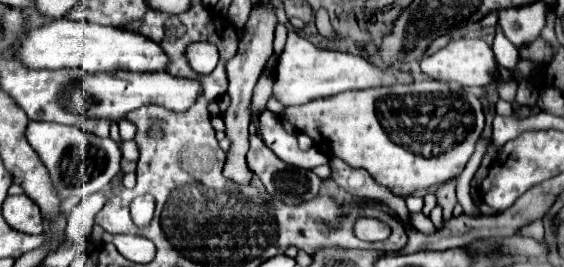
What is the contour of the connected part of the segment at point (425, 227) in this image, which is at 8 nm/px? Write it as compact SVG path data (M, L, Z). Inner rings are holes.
M422 212L412 214L412 226L414 226L418 232L422 232L422 234L428 234L428 236L436 234L434 224L432 224L432 222L430 222L430 218L428 218L426 214L422 214Z

